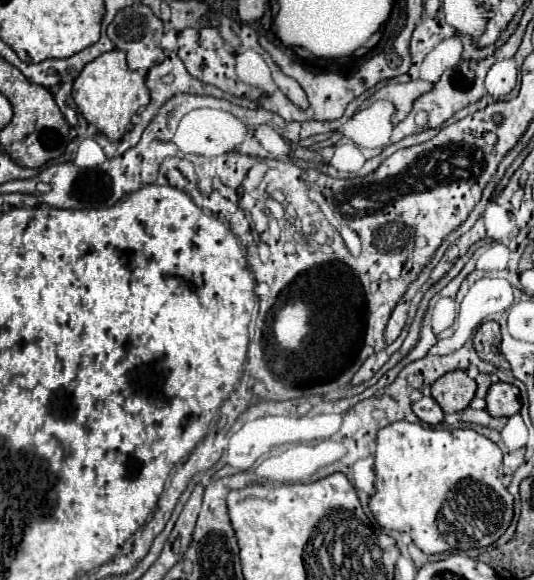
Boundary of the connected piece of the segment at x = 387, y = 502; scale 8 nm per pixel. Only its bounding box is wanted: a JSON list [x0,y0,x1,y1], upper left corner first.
[368,422,514,554]

